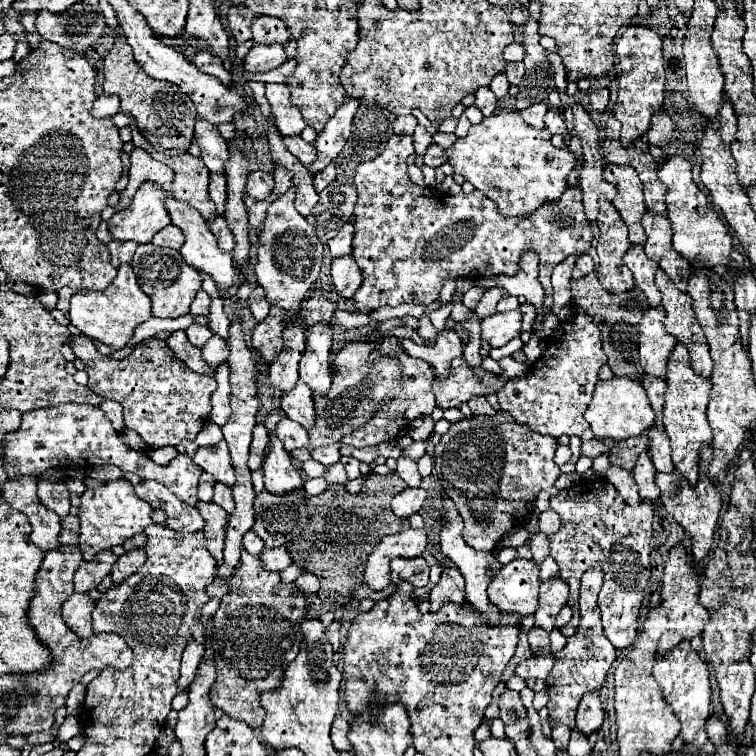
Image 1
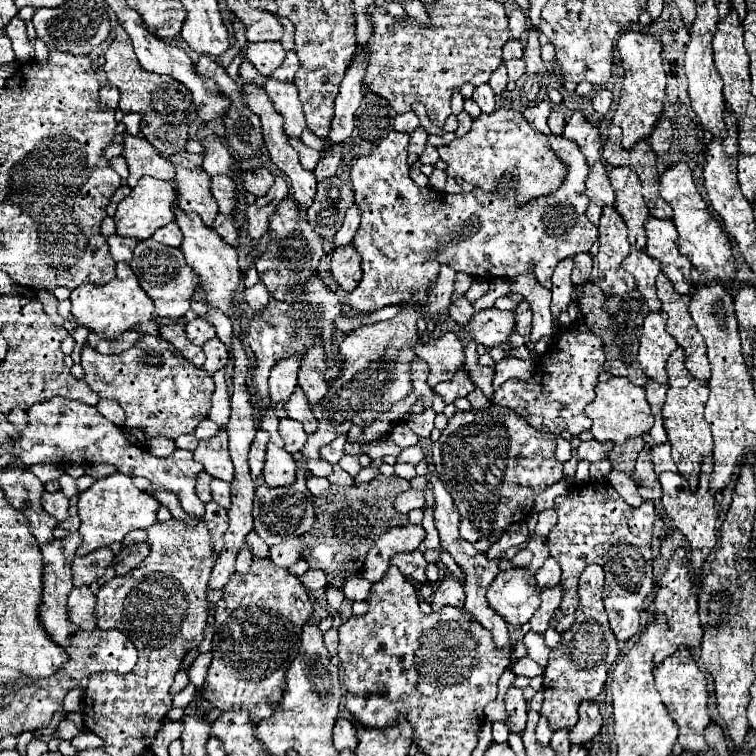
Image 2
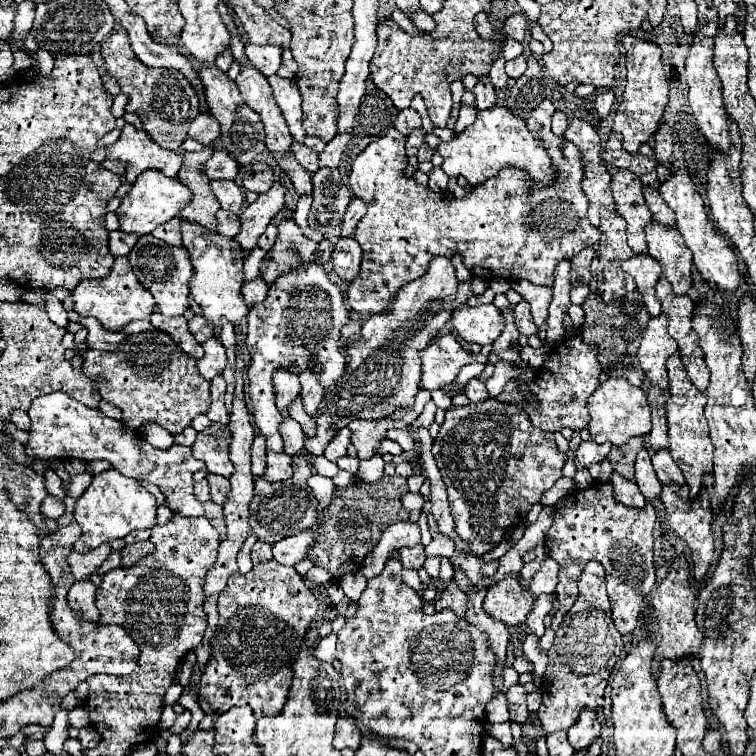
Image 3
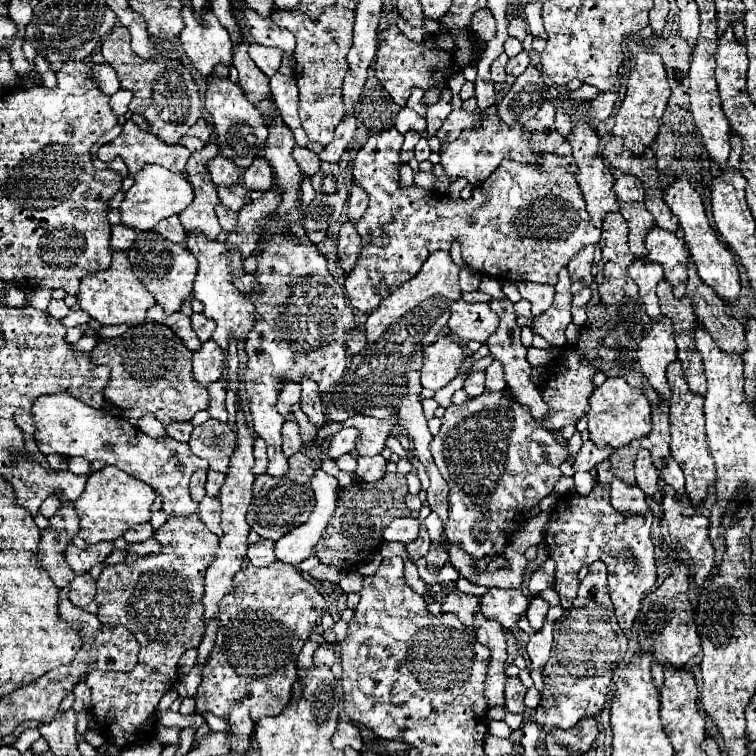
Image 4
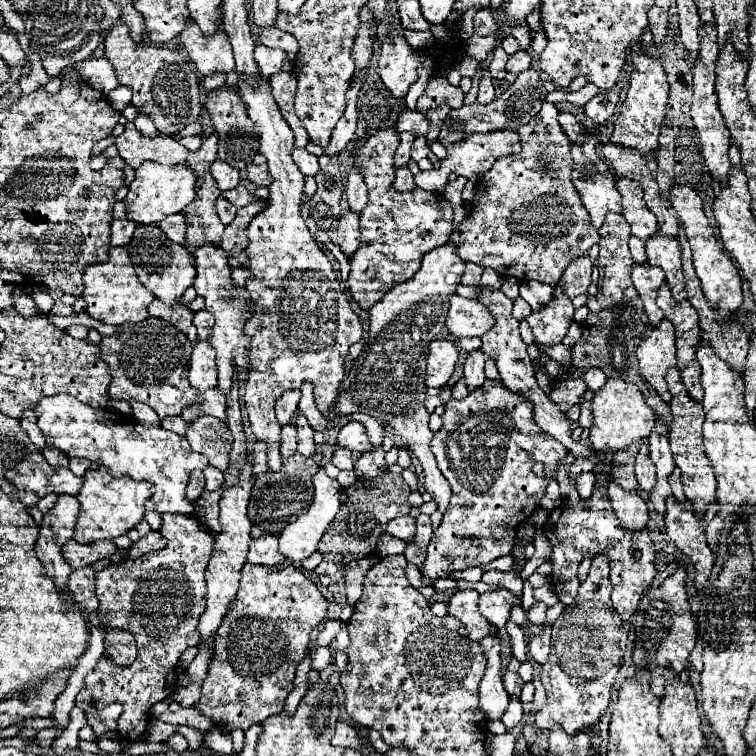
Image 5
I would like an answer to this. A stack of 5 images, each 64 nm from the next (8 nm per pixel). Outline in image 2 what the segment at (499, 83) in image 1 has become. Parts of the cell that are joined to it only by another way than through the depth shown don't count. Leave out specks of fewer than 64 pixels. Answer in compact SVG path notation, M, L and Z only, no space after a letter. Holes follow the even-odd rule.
M500 66L494 74L492 74L492 78L490 78L490 88L494 90L494 94L502 94L504 90L506 90L506 84L508 84L508 76L506 76L506 68L504 66Z

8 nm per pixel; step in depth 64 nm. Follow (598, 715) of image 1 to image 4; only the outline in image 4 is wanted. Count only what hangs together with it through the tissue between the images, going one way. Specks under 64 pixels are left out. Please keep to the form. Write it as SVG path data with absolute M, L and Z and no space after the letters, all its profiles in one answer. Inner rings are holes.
M582 718L574 728L554 730L552 734L568 746L570 755L586 754L598 736L598 722L596 718Z

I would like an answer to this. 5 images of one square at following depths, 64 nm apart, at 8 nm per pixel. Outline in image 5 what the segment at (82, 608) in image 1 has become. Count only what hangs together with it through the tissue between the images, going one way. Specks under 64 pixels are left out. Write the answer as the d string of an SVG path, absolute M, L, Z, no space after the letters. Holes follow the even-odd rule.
M84 566L82 570L74 570L68 580L68 590L72 594L72 600L88 612L98 610L98 598L94 594L94 584L96 584L94 574L96 572L92 570L92 566Z

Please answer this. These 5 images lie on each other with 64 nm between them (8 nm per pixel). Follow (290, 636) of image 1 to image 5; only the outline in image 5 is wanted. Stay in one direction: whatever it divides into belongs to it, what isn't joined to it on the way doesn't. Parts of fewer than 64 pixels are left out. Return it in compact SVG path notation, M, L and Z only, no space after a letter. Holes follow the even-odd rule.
M286 560L278 566L254 566L246 562L240 574L240 588L216 632L214 656L200 688L200 700L194 708L212 720L222 720L230 728L248 730L252 724L260 724L268 716L284 710L284 700L294 688L296 666L306 656L308 634L326 618L326 598Z

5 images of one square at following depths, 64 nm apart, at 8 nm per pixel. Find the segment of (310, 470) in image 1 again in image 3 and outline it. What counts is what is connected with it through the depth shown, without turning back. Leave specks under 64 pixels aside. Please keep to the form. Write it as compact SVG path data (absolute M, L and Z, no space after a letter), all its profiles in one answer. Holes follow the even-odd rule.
M318 456L318 458L314 458L314 462L312 462L312 468L314 468L318 474L322 474L322 476L328 476L328 478L332 478L332 476L338 472L338 466L336 466L334 462L326 460L324 456Z

